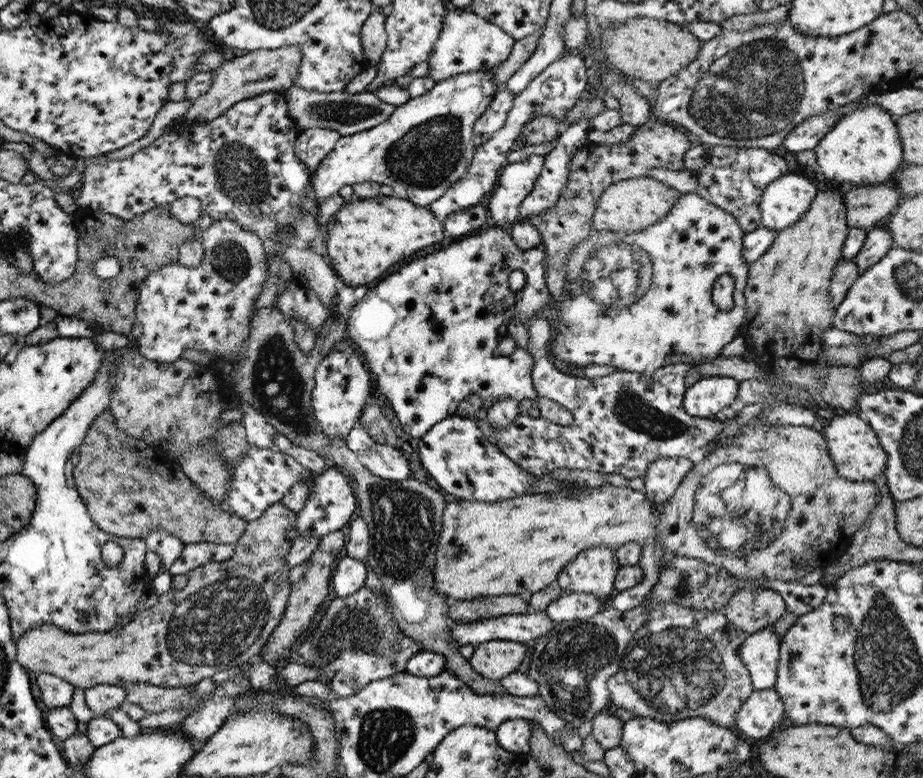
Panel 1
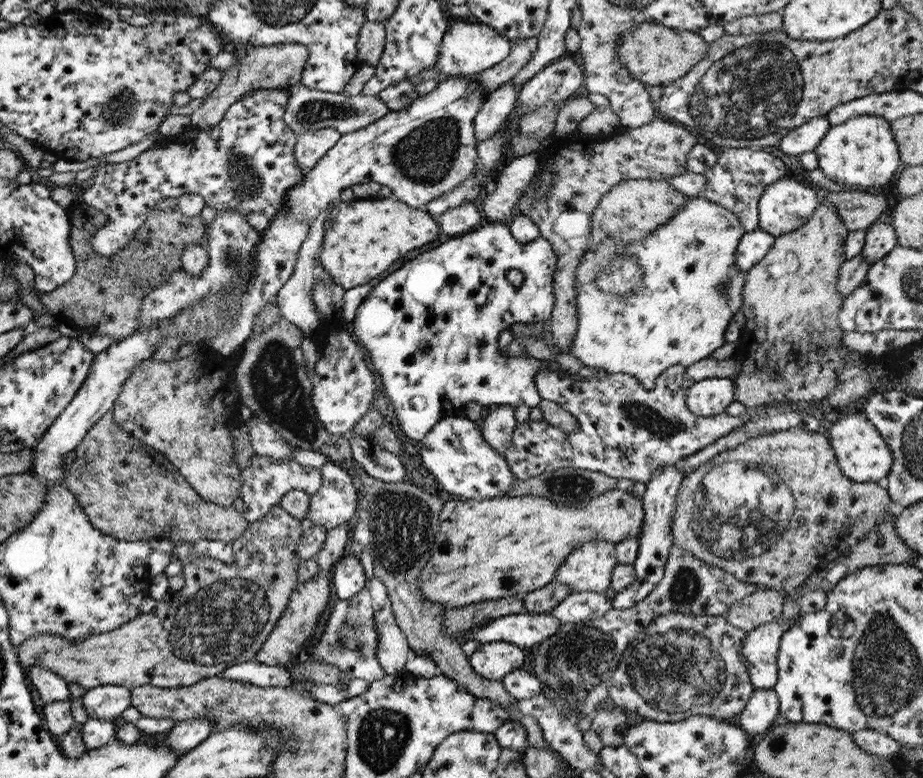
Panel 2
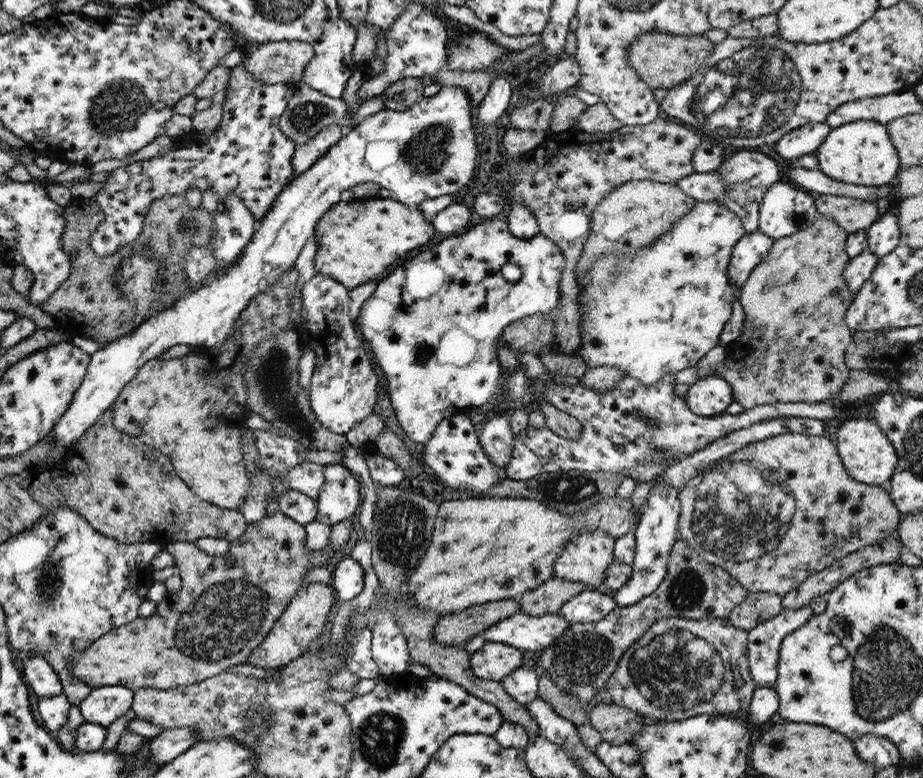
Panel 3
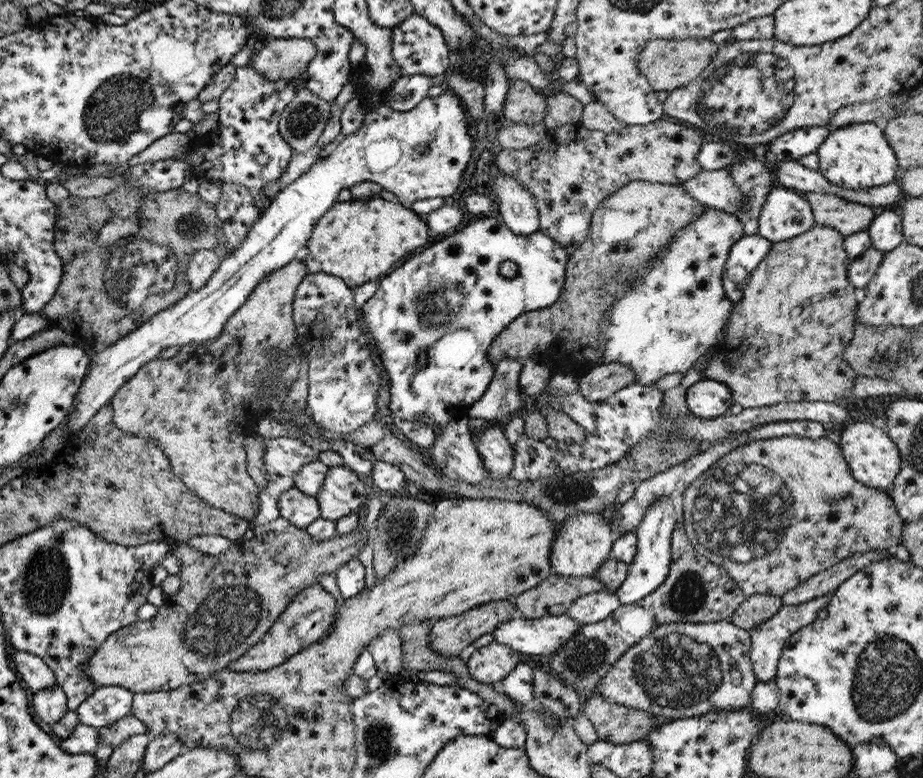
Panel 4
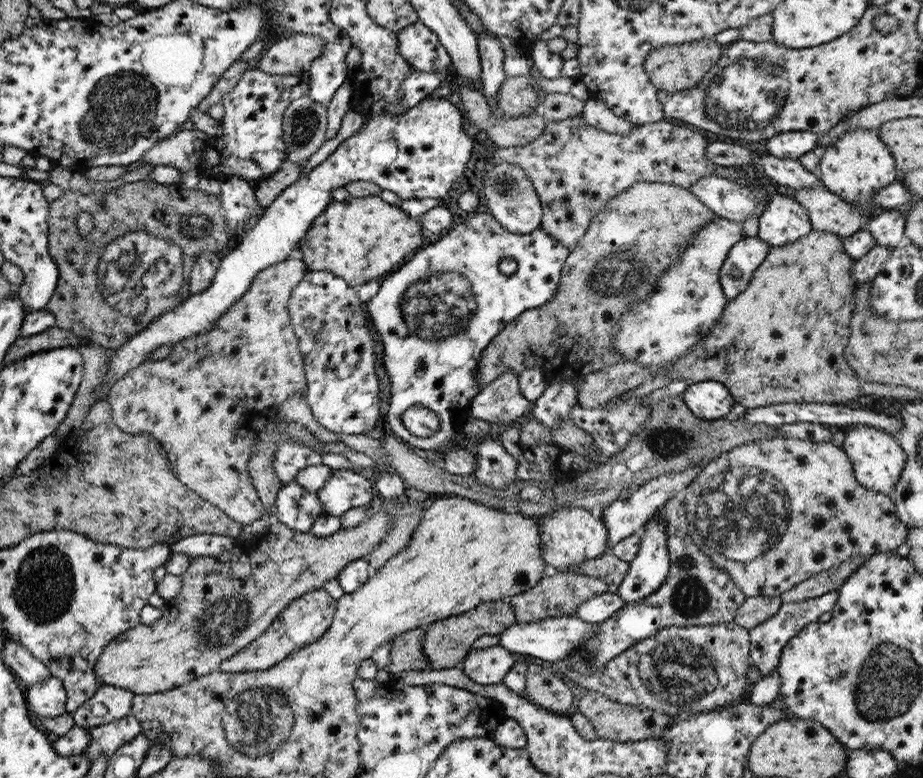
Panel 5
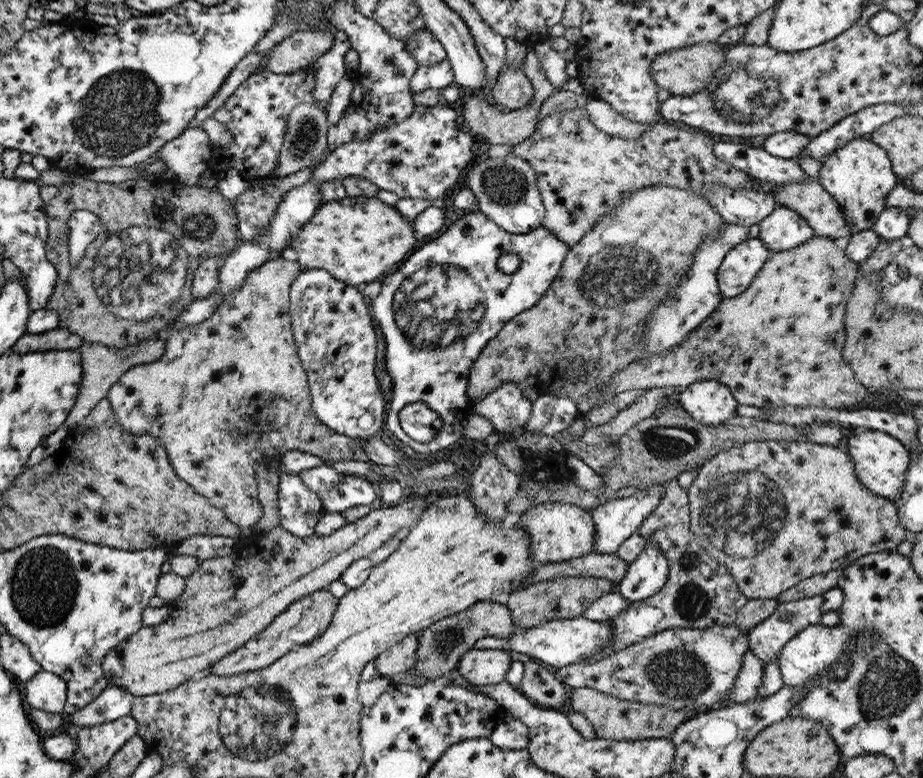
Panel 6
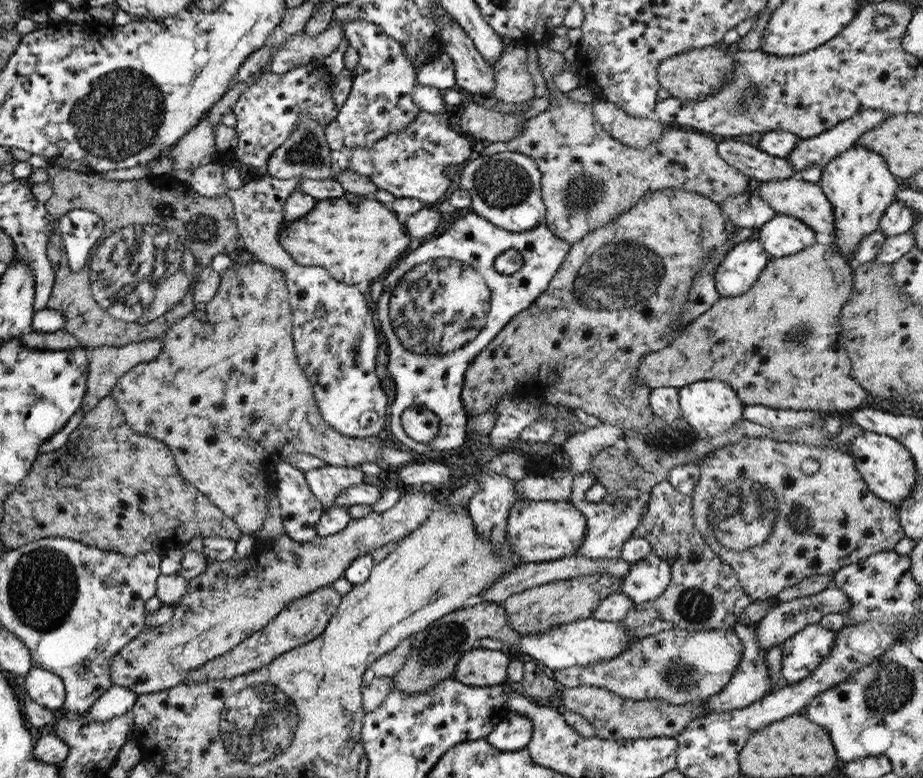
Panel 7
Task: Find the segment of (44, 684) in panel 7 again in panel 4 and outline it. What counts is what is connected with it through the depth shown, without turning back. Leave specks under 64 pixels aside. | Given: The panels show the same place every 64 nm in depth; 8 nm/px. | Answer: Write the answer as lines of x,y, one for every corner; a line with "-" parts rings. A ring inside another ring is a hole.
57,684
33,692
31,706
46,727
55,724
55,721
59,722
61,716
68,711
66,696

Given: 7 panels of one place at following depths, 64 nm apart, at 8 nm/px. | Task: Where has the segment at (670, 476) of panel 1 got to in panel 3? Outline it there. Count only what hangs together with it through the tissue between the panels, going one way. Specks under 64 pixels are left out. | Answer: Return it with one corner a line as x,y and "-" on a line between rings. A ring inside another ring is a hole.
656,482
650,488
644,502
639,509
636,526
633,529
635,539
635,551
632,559
631,576
627,582
618,588
612,598
615,607
631,606
640,601
644,596
650,595
663,581
667,574
667,562
673,540
676,538
676,529
680,505
678,502
678,491
671,484

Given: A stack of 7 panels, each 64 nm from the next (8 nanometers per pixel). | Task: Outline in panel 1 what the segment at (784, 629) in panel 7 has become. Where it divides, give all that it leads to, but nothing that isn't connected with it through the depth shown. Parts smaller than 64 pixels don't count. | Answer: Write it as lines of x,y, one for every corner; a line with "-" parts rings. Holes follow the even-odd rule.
772,626
747,635
738,648
738,655
744,662
744,667
749,673
753,691
773,688
776,681
777,662
779,660
779,638
772,632

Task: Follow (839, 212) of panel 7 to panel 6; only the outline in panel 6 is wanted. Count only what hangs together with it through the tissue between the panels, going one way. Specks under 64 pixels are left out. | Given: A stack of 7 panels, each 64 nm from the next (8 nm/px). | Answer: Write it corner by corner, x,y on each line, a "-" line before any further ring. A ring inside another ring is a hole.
857,135
823,159
817,181
823,190
837,201
847,226
851,227
849,234
853,235
871,228
885,208
885,195
896,185
895,176
885,150
870,142
867,135

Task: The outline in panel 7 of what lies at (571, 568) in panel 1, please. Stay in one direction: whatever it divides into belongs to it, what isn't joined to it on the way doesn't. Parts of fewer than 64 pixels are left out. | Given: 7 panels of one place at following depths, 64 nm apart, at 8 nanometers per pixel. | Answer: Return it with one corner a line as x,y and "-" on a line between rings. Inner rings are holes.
516,500
506,519
507,529
505,541
510,544
511,552
518,556
519,563
537,563
557,561
558,559
574,556
583,545
583,538
587,531
586,517
569,501
525,501

